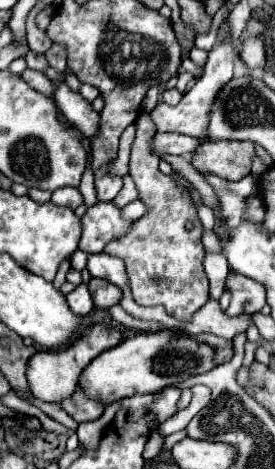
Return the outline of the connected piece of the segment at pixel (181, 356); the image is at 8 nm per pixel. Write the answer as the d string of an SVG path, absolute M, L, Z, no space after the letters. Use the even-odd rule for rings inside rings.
M171 330L161 332L139 332L133 338L123 340L115 348L99 354L81 374L79 388L95 400L111 404L115 400L135 394L155 394L167 386L179 384L189 376L205 374L217 364L213 360L215 348L199 342L191 336L177 334Z

